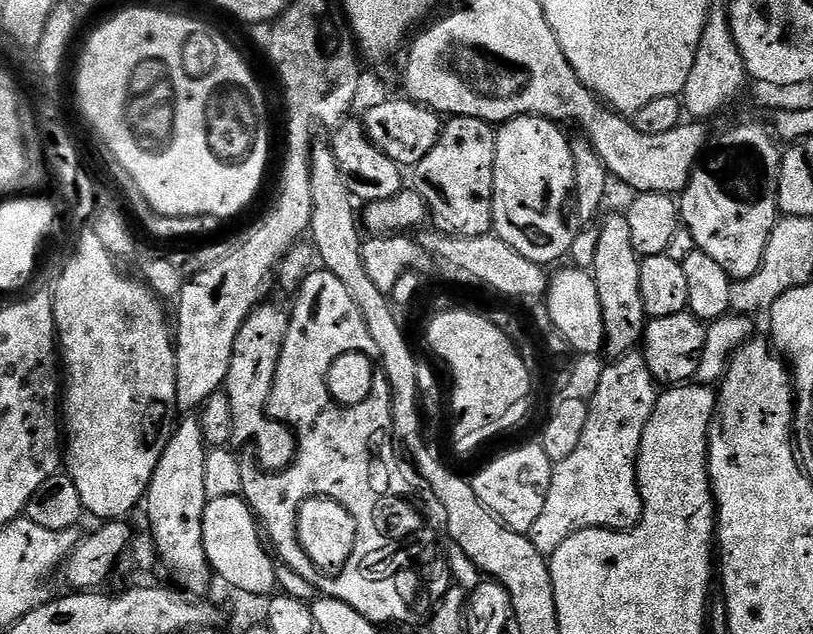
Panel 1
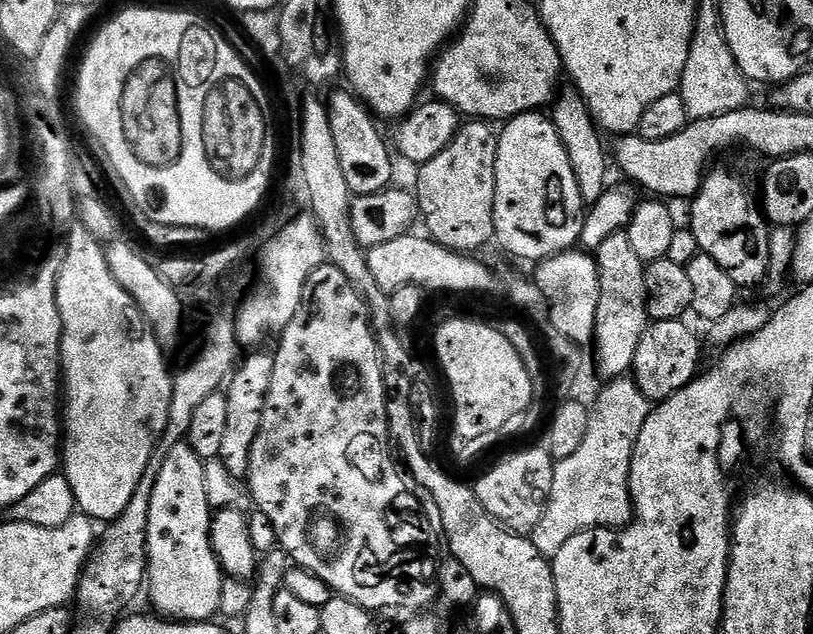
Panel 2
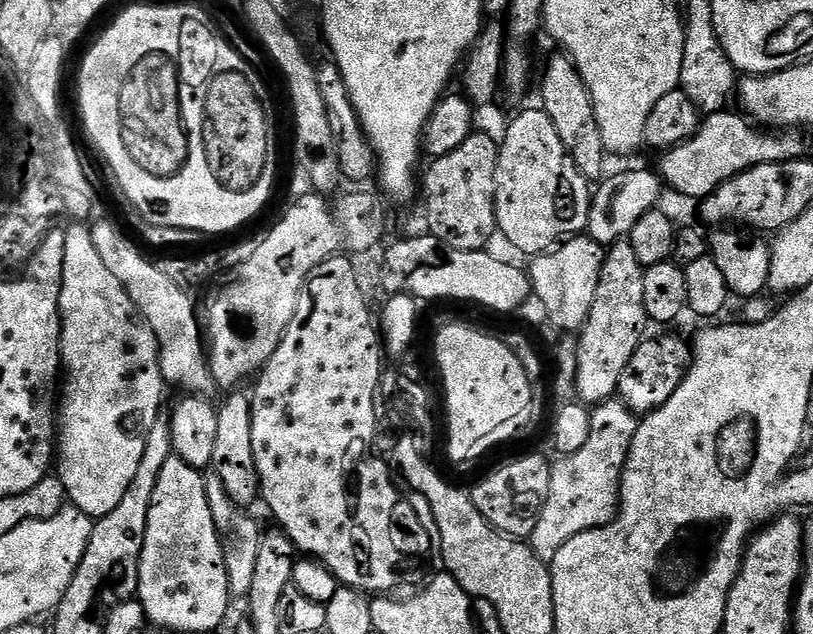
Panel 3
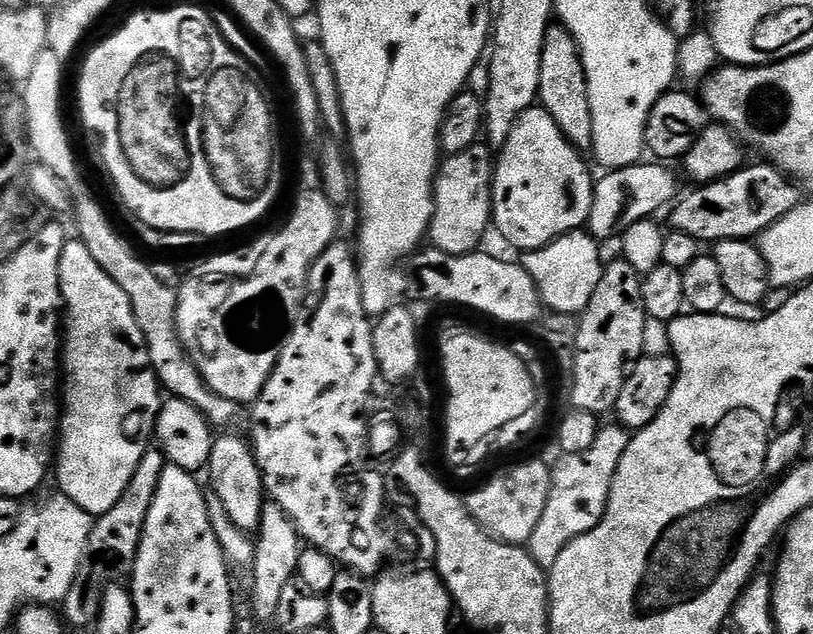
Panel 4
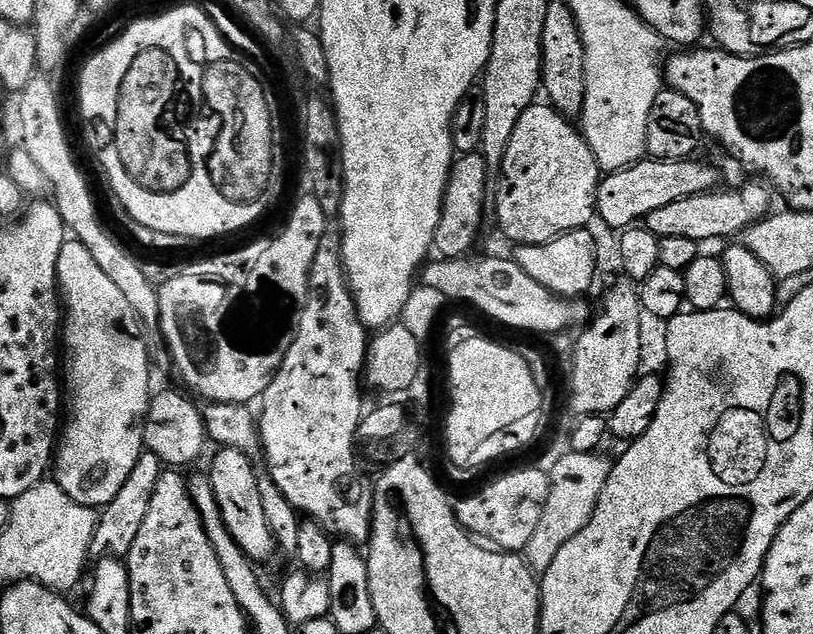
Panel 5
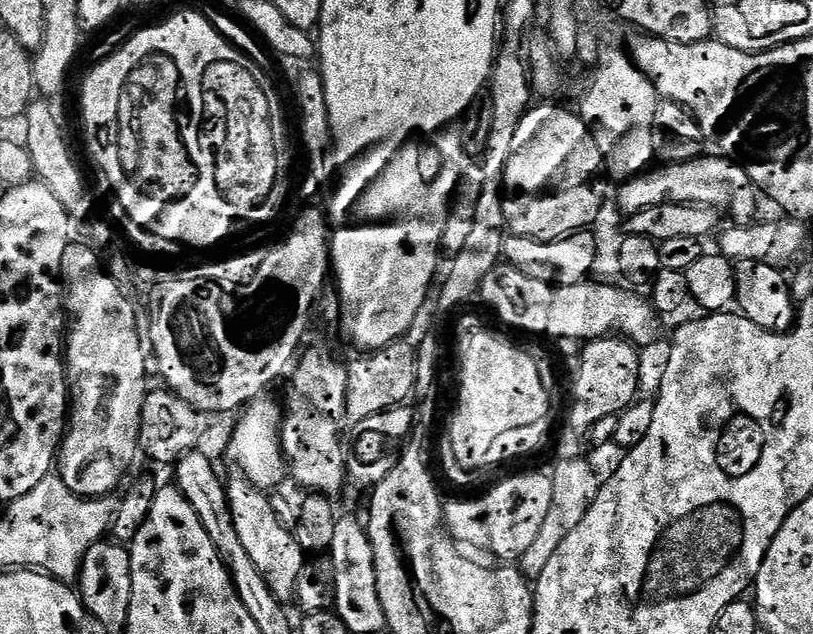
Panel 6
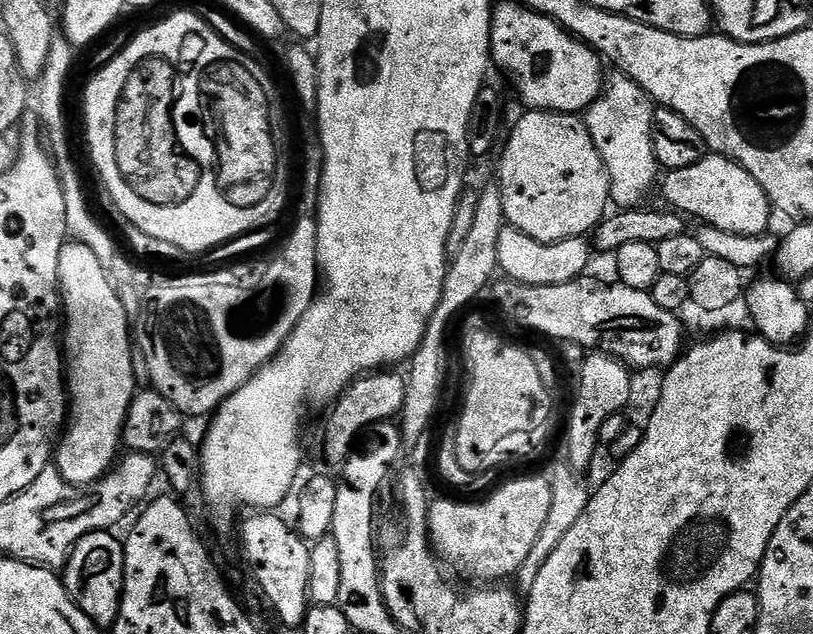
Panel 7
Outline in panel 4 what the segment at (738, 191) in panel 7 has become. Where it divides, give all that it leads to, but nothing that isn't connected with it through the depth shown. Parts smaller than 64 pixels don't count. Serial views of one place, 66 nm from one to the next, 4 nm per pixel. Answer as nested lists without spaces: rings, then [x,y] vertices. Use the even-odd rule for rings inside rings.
[[[641,162],[639,164],[631,164],[630,167],[624,167],[620,169],[613,169],[604,174],[604,178],[597,179],[592,193],[591,214],[589,216],[588,230],[598,240],[617,237],[621,235],[626,229],[636,221],[649,219],[656,212],[664,207],[672,198],[677,197],[678,184],[673,172],[668,169],[667,165],[660,162]]]

